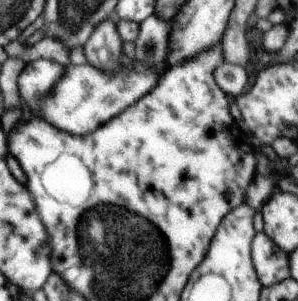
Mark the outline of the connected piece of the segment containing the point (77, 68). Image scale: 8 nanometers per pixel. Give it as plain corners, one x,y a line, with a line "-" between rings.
135,62
135,70
123,70
122,66
117,73
99,70
89,63
69,63
66,68
53,92
41,102
39,118
63,132
73,132
73,136
85,136
97,130
107,120
135,104
158,83
152,69
146,65
141,66
139,62

